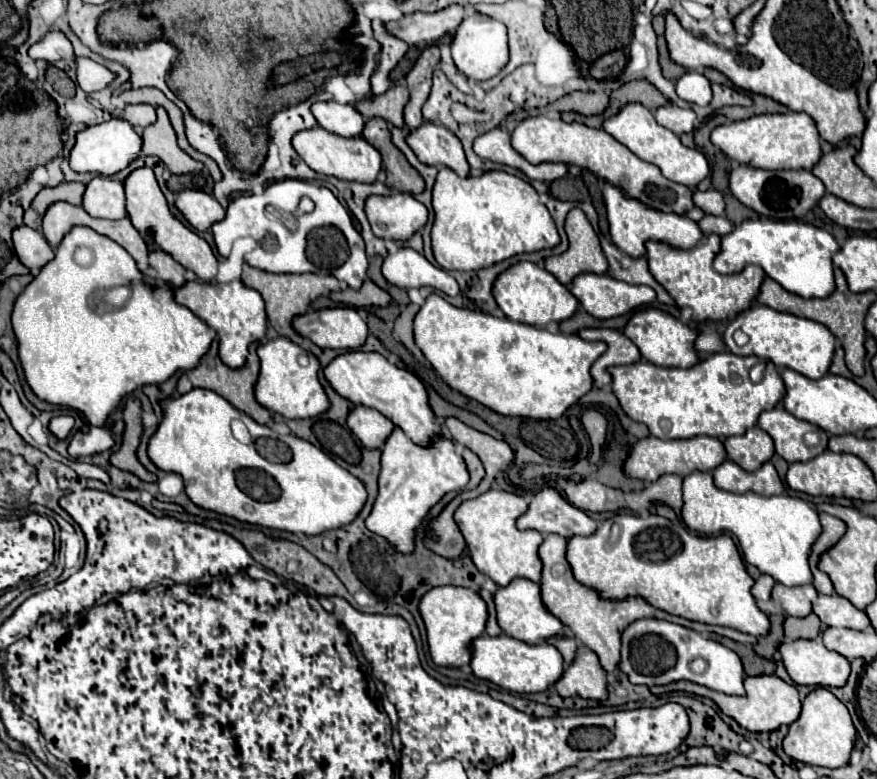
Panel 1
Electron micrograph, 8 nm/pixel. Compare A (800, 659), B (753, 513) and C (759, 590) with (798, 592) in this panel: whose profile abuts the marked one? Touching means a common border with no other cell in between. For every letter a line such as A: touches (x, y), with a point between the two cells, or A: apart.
A: apart
B: touches (793, 586)
C: touches (770, 595)

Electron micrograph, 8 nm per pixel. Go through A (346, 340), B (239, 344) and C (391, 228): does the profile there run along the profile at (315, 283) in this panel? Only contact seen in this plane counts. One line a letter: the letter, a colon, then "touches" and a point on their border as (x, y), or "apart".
A: touches (294, 328)
B: touches (260, 297)
C: apart

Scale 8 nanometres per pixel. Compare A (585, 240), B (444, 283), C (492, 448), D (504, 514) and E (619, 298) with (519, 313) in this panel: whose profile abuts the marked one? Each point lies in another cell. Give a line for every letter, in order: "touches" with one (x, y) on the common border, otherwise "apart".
A: touches (554, 276)
B: apart
C: apart
D: apart
E: touches (574, 296)

